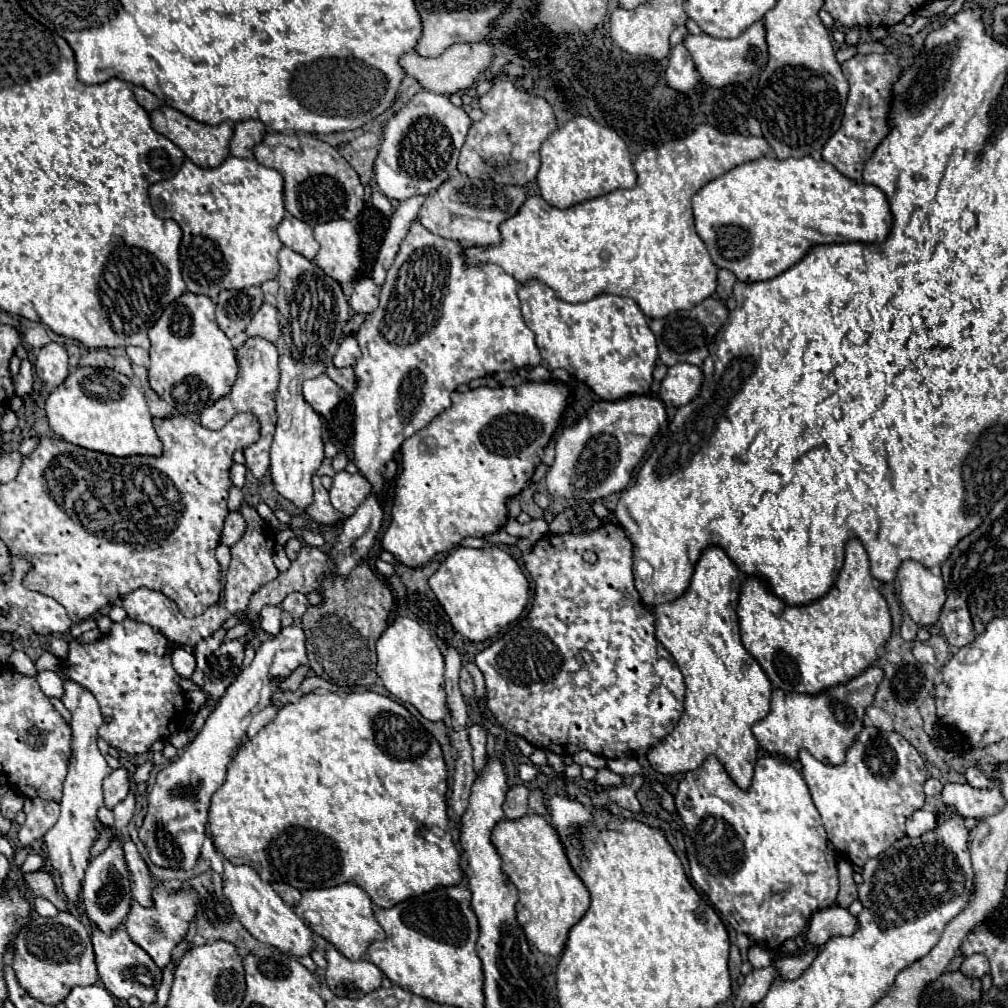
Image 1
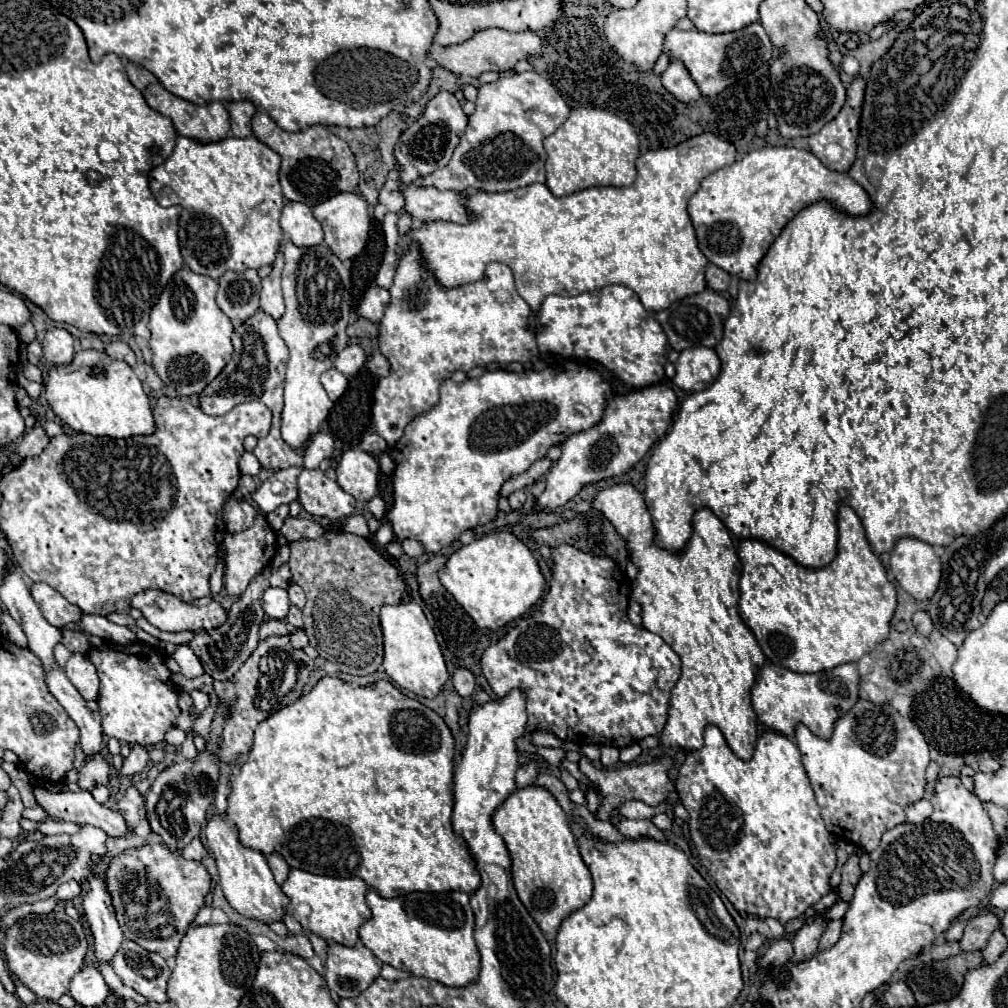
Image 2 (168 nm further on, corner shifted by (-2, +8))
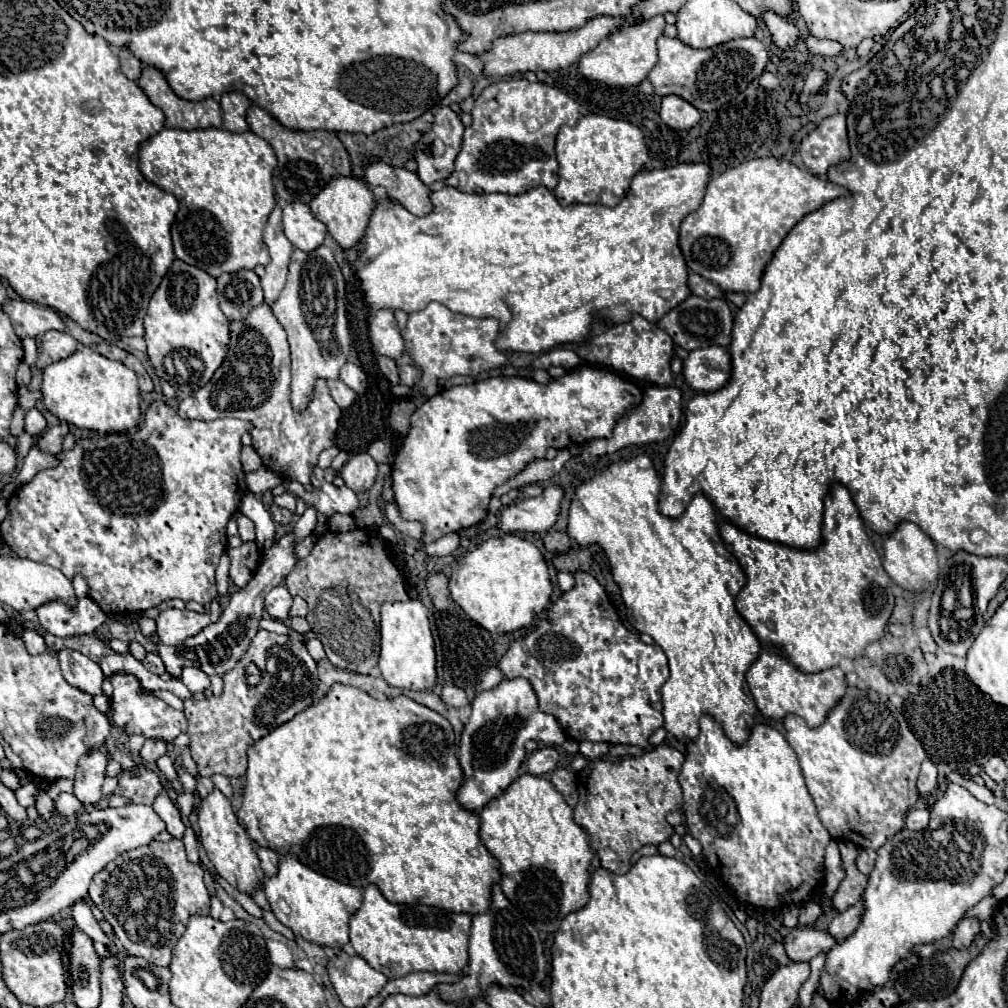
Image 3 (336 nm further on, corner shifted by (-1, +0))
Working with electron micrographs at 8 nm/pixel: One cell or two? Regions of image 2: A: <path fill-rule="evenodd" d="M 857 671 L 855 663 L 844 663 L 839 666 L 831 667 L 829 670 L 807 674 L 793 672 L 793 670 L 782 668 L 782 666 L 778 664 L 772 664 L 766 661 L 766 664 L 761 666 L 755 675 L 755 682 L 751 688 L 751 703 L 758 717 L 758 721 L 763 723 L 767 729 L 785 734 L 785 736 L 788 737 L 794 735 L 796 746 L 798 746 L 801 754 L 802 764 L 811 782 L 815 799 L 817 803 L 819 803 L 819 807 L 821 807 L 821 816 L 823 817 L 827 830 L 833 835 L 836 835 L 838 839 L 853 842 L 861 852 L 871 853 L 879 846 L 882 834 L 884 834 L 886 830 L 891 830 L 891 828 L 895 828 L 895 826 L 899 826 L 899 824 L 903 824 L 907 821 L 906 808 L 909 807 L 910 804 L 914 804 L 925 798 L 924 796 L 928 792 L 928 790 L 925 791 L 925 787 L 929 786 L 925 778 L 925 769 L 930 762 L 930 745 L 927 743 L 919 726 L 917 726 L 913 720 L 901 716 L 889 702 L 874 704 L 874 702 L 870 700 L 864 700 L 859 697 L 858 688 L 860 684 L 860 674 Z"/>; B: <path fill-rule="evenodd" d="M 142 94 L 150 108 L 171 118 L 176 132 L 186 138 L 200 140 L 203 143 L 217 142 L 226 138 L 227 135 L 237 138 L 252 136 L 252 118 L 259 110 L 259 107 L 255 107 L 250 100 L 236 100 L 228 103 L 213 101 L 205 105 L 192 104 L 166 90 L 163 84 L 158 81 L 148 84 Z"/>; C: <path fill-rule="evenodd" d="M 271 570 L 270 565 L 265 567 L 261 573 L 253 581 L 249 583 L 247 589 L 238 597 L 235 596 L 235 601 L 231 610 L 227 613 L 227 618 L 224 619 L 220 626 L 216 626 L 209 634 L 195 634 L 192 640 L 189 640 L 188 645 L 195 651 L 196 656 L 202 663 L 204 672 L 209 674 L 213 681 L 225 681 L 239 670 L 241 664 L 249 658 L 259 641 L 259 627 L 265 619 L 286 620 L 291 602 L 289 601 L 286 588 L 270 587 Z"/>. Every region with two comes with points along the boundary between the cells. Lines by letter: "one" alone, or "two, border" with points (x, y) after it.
A: two, border (859, 697), (834, 723), (829, 737), (816, 735), (802, 722), (794, 727), (794, 734)
B: two, border (226, 103), (225, 109), (229, 116), (230, 134)
C: two, border (269, 587), (262, 593), (261, 597), (262, 609), (267, 617)

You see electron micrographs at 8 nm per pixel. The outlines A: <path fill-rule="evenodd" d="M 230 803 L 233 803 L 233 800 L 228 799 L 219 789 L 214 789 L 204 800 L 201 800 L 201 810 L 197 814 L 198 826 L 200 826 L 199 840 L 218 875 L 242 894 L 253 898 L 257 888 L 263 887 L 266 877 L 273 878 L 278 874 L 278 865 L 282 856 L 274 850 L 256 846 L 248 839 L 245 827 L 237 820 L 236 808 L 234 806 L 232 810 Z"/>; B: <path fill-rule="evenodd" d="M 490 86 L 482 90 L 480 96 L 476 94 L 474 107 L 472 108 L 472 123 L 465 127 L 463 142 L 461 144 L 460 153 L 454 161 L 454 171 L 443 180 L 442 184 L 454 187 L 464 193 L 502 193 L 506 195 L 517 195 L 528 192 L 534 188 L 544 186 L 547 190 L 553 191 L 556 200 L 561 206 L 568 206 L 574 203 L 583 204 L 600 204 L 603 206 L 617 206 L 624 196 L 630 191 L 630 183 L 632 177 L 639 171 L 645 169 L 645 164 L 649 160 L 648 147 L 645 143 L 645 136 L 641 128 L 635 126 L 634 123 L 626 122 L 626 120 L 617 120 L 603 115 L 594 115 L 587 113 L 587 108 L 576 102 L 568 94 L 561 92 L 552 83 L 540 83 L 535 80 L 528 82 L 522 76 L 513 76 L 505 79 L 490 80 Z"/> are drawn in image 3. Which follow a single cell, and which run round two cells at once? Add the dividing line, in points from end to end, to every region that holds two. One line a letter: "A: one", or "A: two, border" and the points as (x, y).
A: two, border (256, 846), (254, 853), (257, 856), (262, 872), (266, 876)
B: two, border (587, 114), (572, 125), (563, 125), (555, 135), (558, 179), (553, 190)

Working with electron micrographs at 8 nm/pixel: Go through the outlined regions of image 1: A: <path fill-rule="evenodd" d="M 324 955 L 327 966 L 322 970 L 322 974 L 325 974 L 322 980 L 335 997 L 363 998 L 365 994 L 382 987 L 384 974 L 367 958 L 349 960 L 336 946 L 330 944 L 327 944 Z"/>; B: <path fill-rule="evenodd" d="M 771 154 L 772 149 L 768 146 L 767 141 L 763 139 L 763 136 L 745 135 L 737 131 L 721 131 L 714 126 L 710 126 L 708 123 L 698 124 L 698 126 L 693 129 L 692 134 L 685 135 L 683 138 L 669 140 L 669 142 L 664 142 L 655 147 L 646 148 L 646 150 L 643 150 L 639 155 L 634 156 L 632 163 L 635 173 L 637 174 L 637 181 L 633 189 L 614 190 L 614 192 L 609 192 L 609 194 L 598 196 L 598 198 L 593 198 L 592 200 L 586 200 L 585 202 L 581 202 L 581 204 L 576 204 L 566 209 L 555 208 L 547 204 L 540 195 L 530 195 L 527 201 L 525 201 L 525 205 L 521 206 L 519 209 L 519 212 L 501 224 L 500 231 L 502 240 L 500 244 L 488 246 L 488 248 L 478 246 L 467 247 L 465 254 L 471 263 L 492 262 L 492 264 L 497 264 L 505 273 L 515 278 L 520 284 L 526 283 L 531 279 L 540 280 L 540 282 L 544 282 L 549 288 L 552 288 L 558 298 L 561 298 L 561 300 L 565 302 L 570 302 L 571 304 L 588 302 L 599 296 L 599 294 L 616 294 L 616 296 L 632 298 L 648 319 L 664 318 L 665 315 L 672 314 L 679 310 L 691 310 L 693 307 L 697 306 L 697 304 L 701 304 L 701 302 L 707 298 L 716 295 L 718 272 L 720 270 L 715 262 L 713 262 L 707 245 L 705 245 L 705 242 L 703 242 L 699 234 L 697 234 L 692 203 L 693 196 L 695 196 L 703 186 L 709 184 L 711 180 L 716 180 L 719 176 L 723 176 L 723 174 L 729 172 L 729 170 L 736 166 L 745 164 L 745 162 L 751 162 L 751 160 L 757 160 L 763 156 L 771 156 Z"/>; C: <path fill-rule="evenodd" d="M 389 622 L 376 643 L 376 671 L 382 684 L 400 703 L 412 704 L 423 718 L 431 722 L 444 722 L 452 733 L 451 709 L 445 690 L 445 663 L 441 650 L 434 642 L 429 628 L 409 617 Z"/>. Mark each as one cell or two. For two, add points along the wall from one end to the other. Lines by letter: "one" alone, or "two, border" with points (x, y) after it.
A: one
B: one
C: one

